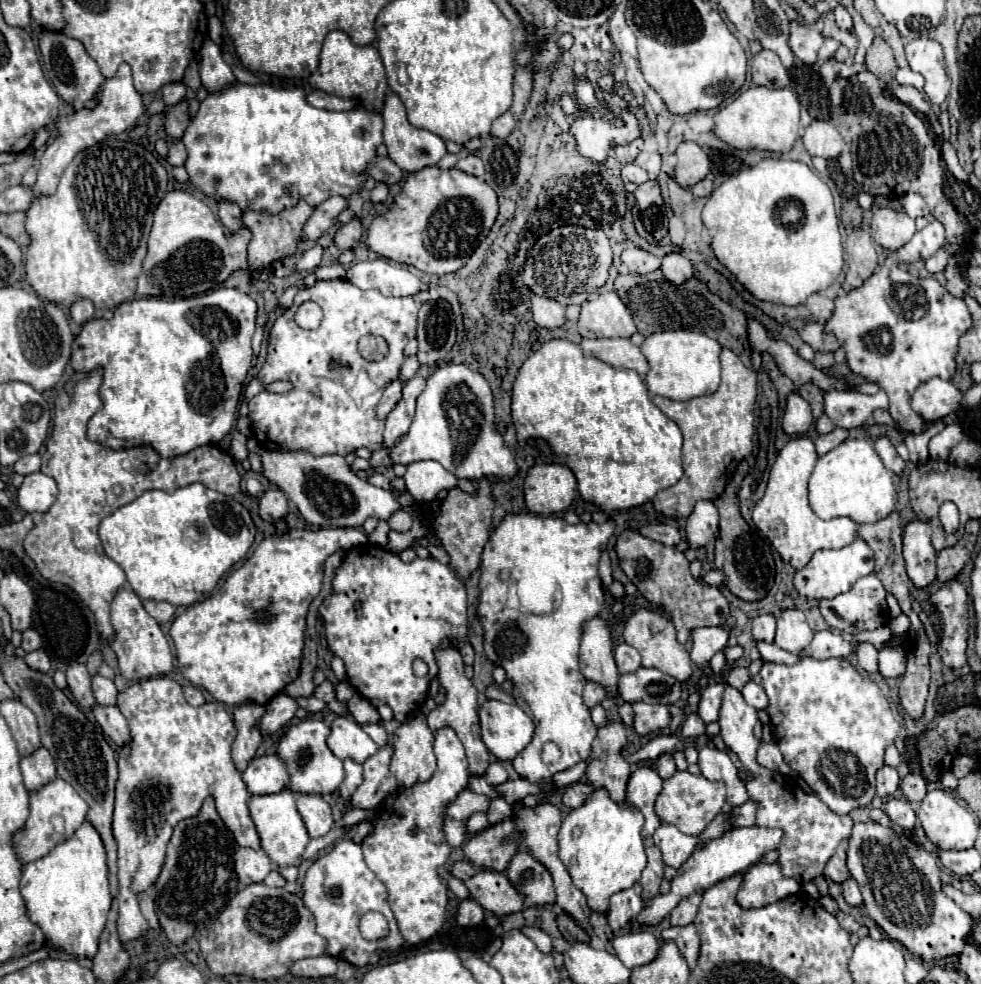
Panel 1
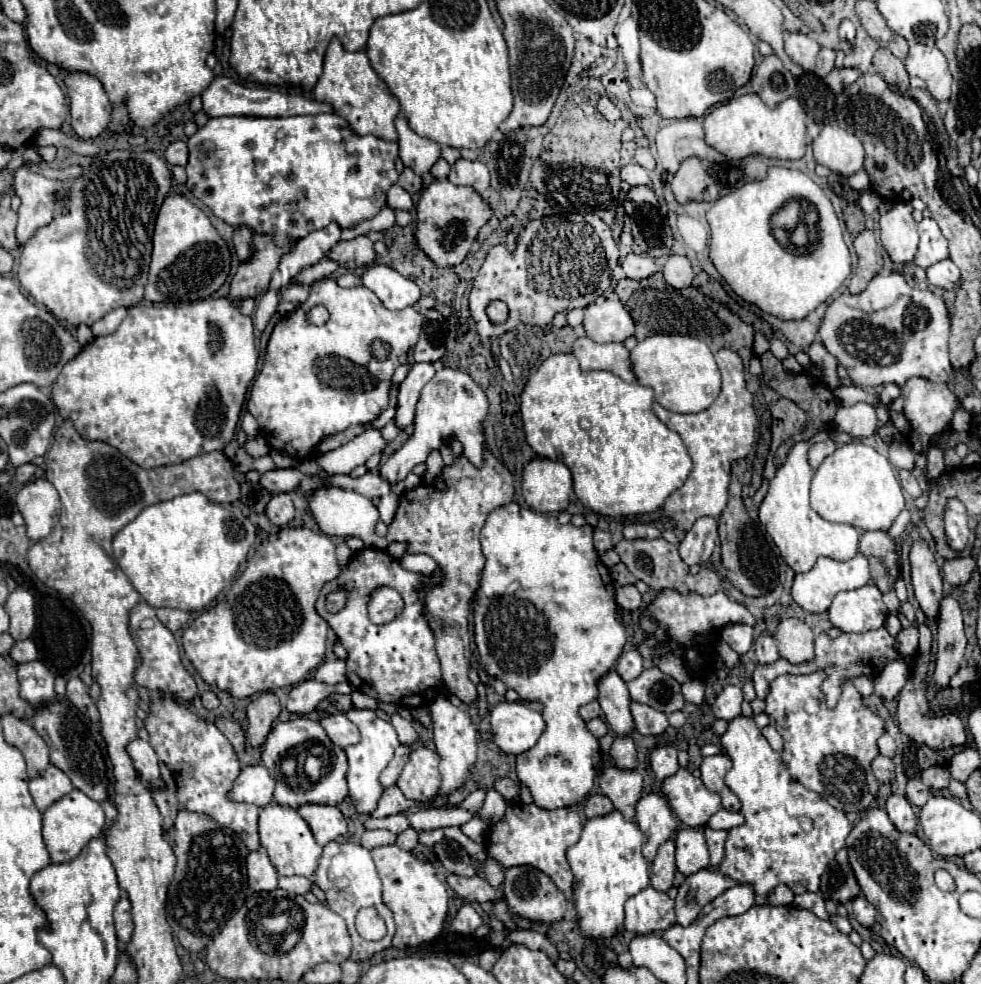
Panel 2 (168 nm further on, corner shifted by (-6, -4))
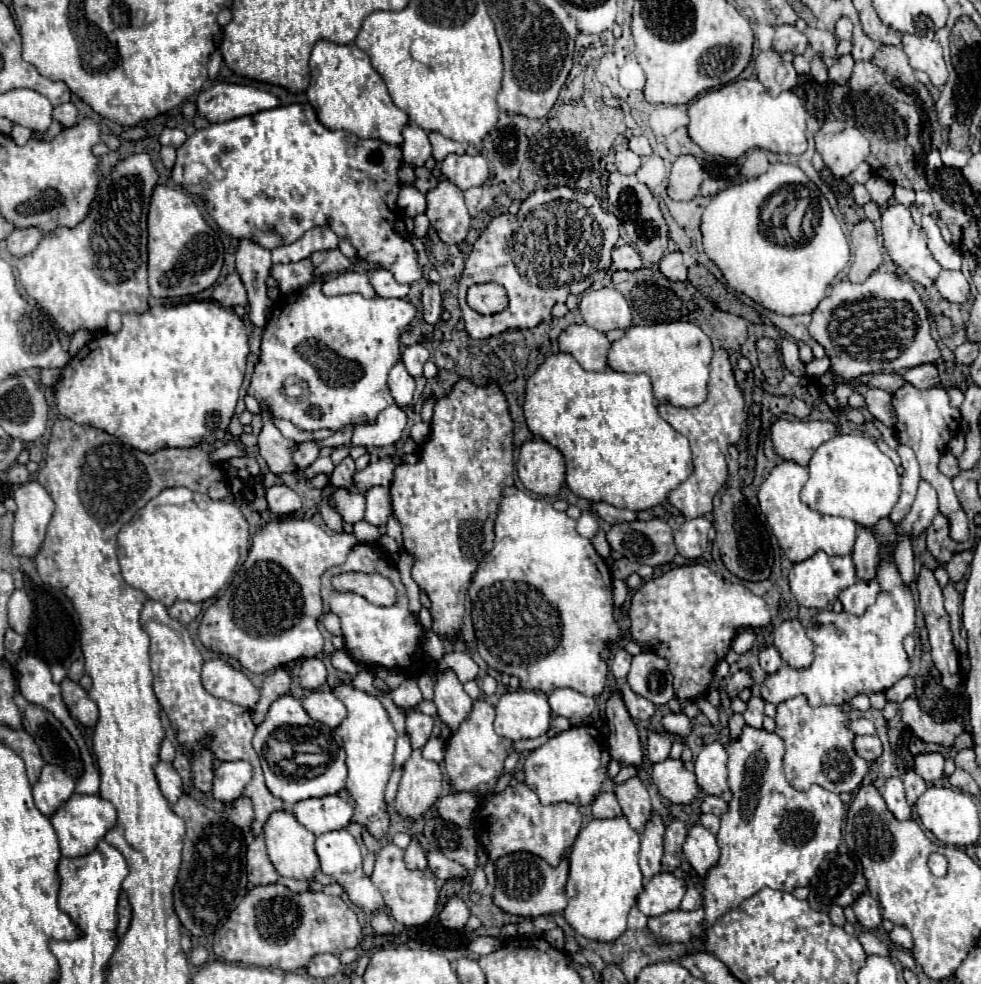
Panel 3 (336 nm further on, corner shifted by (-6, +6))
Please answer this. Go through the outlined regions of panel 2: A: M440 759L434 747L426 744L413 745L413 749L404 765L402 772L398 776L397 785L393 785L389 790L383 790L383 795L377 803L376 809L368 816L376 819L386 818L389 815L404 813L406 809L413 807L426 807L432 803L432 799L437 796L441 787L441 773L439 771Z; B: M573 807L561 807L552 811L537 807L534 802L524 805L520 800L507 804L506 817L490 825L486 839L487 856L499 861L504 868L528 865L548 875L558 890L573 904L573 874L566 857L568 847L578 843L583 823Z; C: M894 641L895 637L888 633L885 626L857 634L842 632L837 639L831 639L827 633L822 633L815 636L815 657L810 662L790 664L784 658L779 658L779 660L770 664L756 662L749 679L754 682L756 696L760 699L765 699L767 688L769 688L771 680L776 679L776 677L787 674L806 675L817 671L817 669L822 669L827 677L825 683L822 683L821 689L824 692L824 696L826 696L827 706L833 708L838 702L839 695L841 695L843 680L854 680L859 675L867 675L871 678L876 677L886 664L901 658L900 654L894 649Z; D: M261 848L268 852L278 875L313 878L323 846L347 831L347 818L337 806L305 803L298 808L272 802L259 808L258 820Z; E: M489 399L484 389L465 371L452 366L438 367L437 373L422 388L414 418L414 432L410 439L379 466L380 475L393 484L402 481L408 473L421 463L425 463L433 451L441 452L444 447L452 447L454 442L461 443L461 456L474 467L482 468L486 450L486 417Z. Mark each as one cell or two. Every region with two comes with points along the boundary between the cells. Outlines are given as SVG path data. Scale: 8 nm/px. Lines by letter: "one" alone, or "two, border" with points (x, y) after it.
A: two, border (397, 785), (409, 798), (431, 800)
B: one
C: one
D: two, border (297, 808), (297, 812), (305, 820), (315, 840), (322, 846)
E: one

